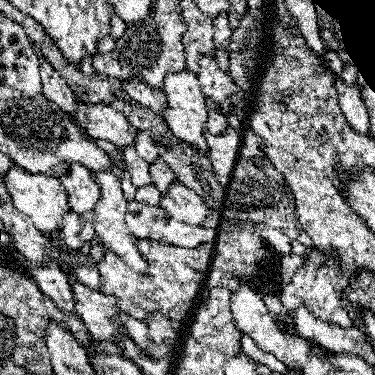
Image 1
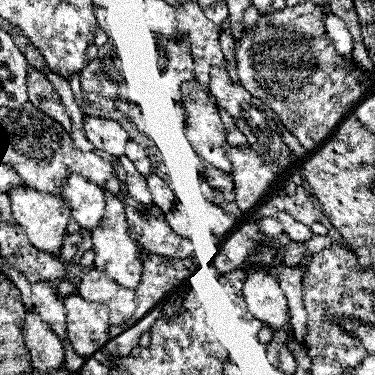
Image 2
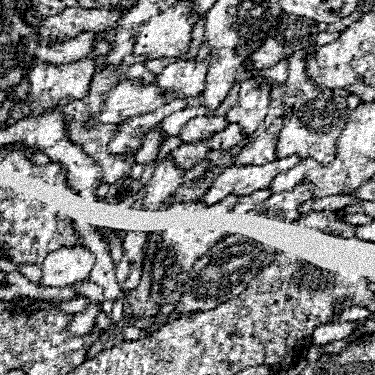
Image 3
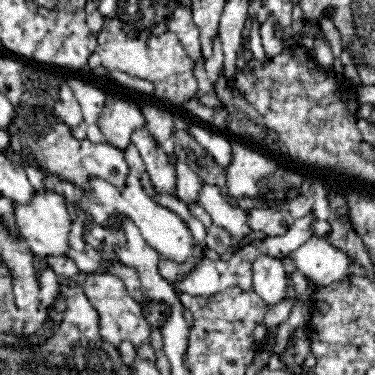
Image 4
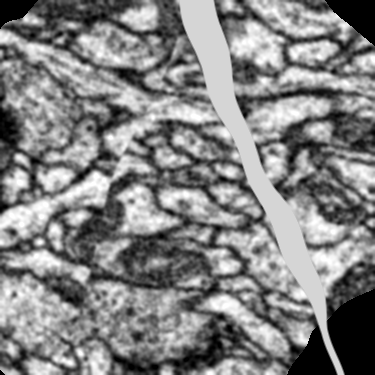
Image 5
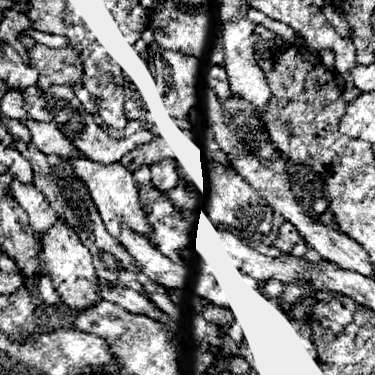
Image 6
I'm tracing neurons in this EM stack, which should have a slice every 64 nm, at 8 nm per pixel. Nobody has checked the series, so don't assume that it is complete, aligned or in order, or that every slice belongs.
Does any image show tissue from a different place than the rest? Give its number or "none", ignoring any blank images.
none

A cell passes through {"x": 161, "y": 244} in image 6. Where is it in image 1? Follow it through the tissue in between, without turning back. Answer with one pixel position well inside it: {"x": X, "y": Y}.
{"x": 140, "y": 170}

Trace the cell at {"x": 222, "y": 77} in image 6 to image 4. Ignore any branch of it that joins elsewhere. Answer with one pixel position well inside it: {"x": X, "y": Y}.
{"x": 207, "y": 93}

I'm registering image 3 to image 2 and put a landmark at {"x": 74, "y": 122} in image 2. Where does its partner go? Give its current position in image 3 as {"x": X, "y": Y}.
{"x": 269, "y": 60}

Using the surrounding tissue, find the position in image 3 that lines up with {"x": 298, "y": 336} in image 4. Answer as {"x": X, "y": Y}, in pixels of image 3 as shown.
{"x": 16, "y": 297}

